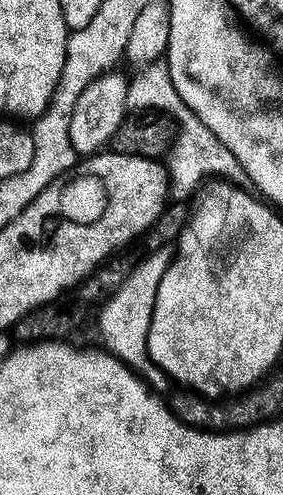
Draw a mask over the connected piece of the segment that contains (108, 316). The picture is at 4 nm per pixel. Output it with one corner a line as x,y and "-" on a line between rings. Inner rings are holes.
166,244
155,251
148,252
135,265
121,287
104,300
105,305
99,313
100,344
108,353
122,359
135,372
149,363
147,343
152,313
155,310
156,293
173,257
172,244

